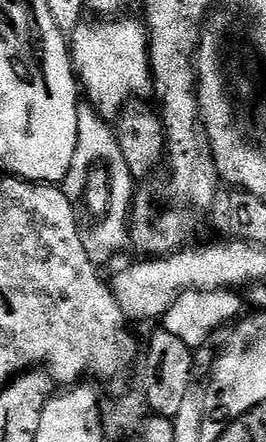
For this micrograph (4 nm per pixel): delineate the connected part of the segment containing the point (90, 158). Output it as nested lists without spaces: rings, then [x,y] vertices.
[[[121,17],[119,20],[85,20],[80,23],[77,30],[73,30],[70,35],[70,53],[72,64],[76,71],[79,85],[88,89],[88,98],[96,105],[96,110],[90,103],[81,101],[78,105],[78,144],[74,148],[74,160],[70,160],[70,172],[66,172],[62,189],[67,198],[80,200],[84,197],[84,186],[88,183],[88,175],[93,169],[101,164],[106,164],[108,172],[108,187],[110,188],[110,204],[108,211],[99,219],[100,222],[92,231],[87,231],[84,238],[86,252],[94,260],[100,258],[112,258],[120,249],[124,242],[130,238],[130,211],[132,200],[138,189],[137,179],[132,177],[130,168],[122,156],[120,143],[116,141],[116,131],[104,118],[115,119],[133,100],[140,100],[143,94],[151,95],[154,87],[152,85],[152,64],[148,61],[148,32],[143,21]]]

